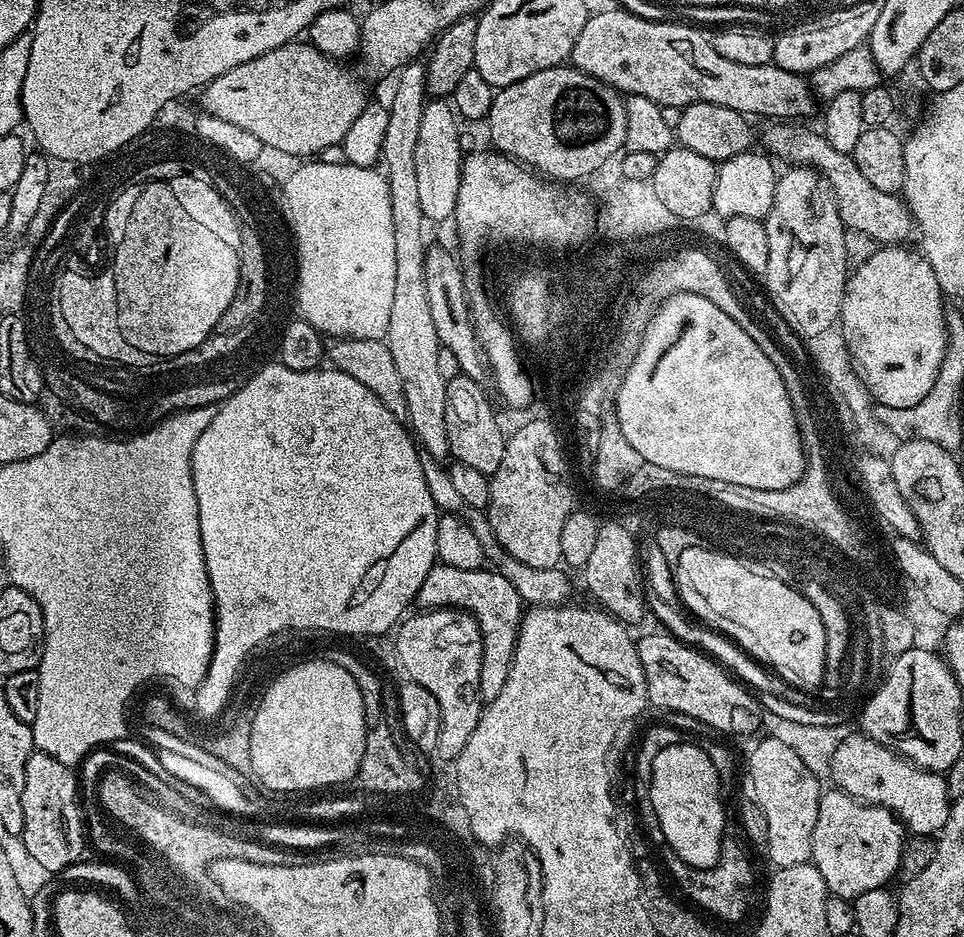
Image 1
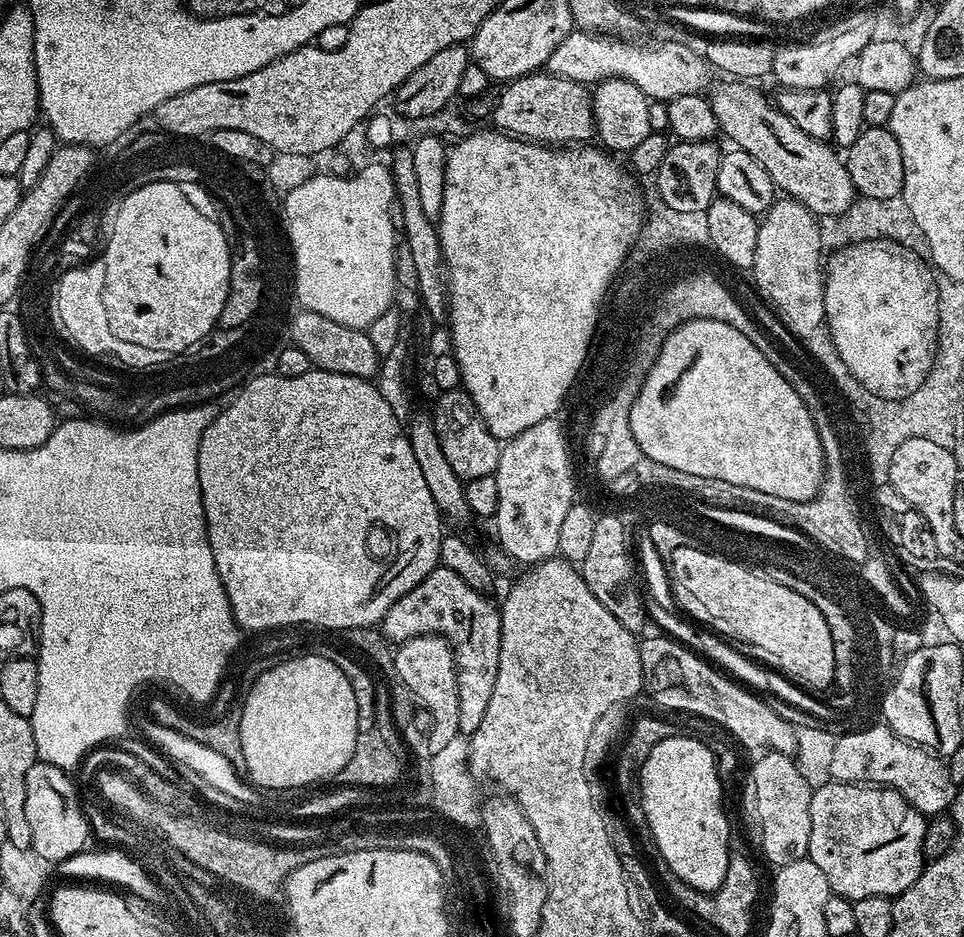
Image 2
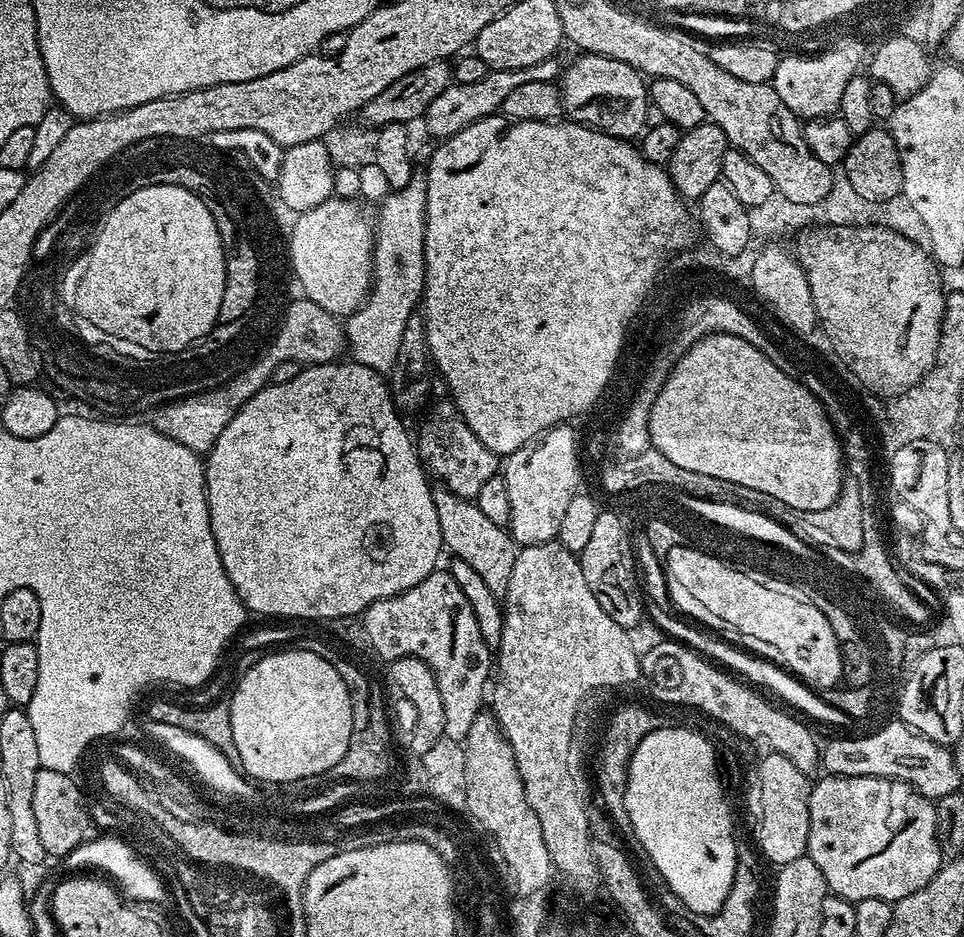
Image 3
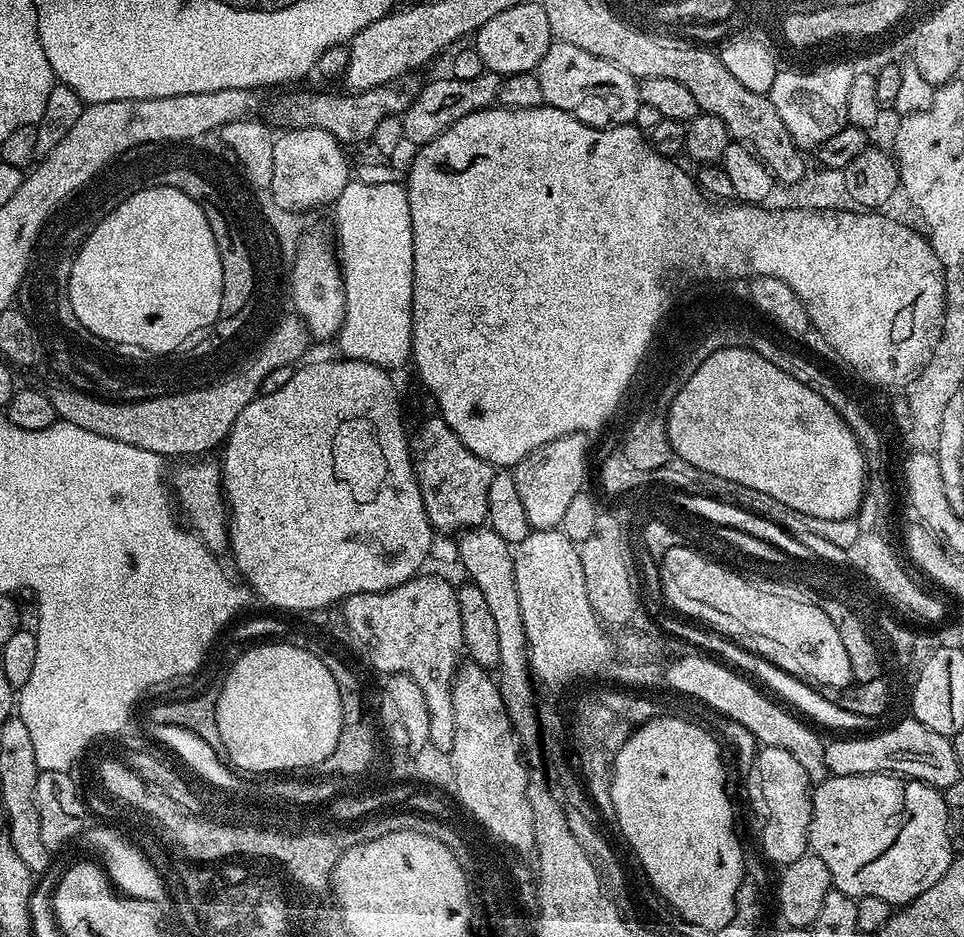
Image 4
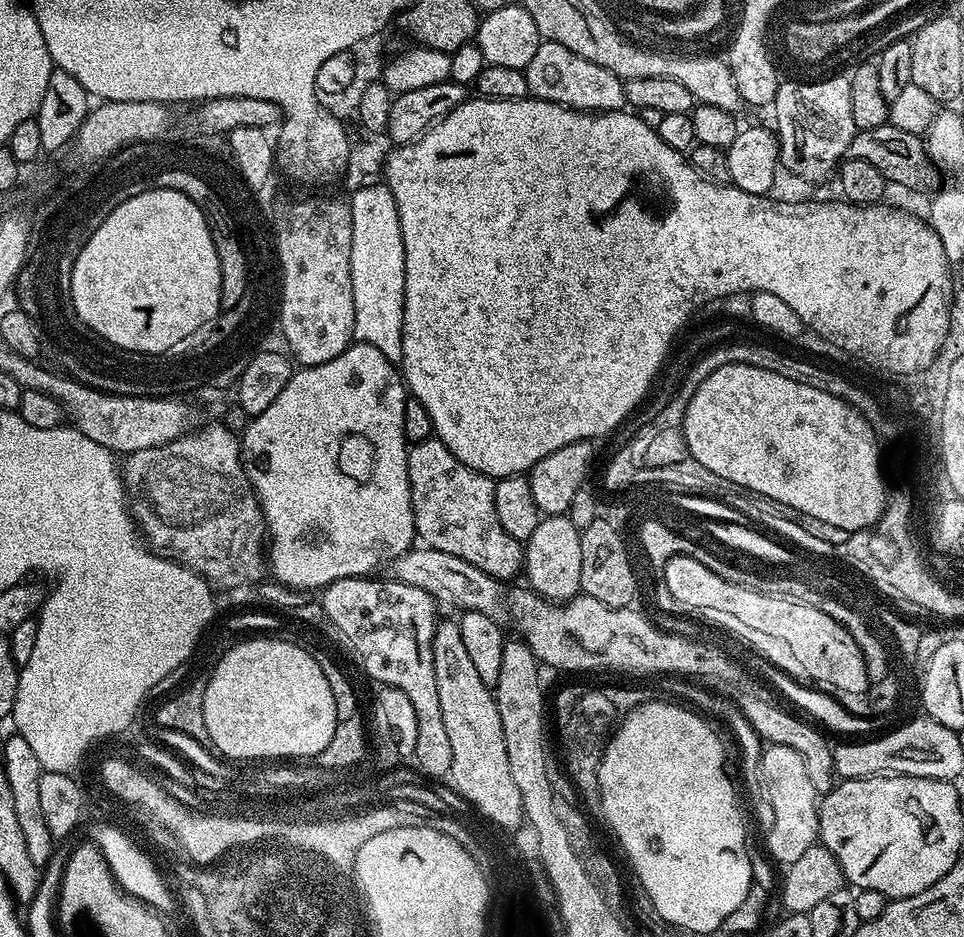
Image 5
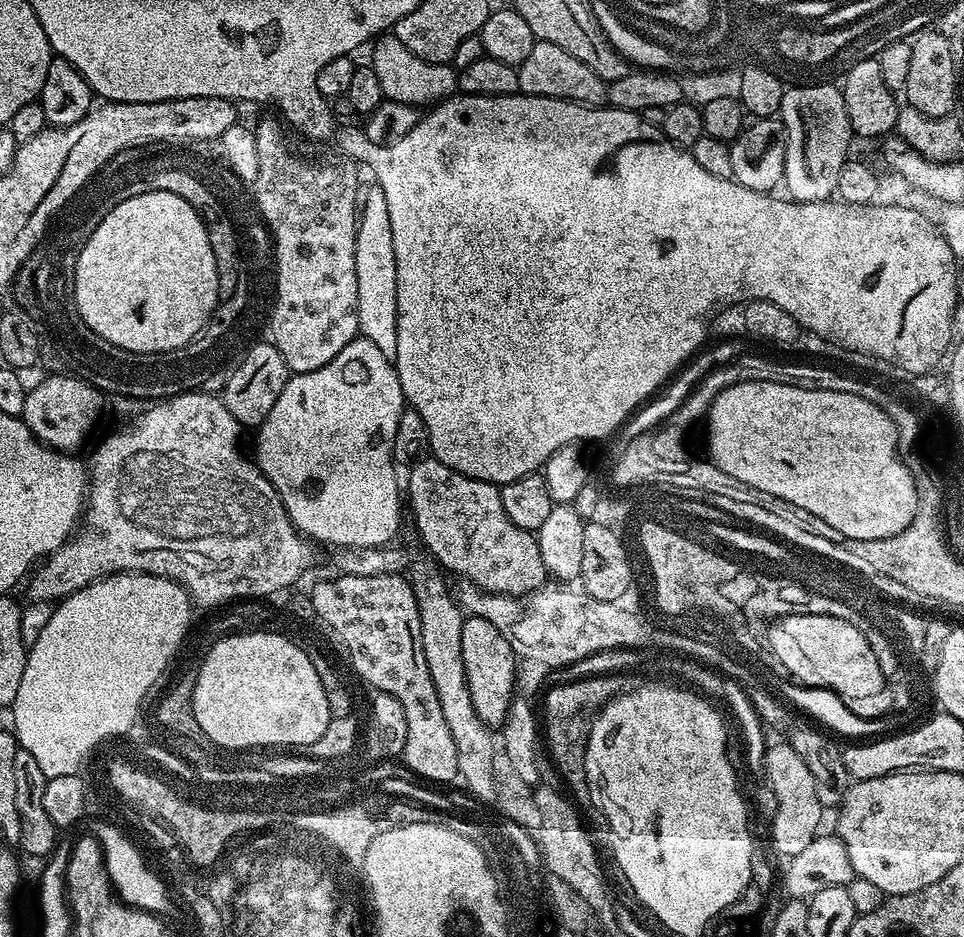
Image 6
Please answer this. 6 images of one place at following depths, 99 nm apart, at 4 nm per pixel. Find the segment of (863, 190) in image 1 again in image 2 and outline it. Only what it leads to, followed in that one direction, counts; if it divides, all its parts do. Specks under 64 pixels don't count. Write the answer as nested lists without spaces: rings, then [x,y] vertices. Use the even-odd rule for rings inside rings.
[[[735,78],[724,83],[728,84],[717,83],[710,92],[719,131],[725,132],[735,147],[760,163],[785,197],[806,205],[817,218],[844,216],[858,196],[845,157],[831,143],[810,138],[806,130],[794,126],[794,122],[790,122],[790,118],[756,86]]]

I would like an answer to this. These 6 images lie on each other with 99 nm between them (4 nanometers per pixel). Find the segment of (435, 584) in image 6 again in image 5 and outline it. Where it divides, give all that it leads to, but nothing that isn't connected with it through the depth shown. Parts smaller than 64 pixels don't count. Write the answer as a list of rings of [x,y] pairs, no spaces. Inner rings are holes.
[[[441,619],[434,630],[432,639],[434,654],[434,682],[438,682],[438,702],[442,705],[442,722],[446,726],[446,735],[450,737],[450,754],[452,755],[452,771],[450,784],[460,796],[468,801],[476,800],[494,820],[501,824],[515,824],[520,818],[522,794],[514,777],[510,775],[510,758],[506,758],[506,738],[502,734],[502,718],[498,714],[498,706],[493,689],[482,682],[478,669],[474,666],[466,645],[462,643],[459,623],[455,619]]]

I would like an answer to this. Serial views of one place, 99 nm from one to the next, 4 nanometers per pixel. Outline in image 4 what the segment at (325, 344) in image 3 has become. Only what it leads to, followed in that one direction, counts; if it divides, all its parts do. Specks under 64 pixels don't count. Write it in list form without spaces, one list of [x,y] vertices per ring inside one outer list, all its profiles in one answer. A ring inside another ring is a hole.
[[[289,314],[289,316],[281,315],[276,321],[279,329],[275,332],[275,335],[272,335],[271,339],[266,341],[263,360],[252,361],[246,364],[240,371],[227,375],[223,379],[217,380],[214,384],[206,385],[204,388],[188,388],[183,390],[184,392],[172,392],[169,396],[161,394],[149,400],[121,402],[115,398],[105,398],[99,394],[89,394],[80,391],[79,388],[72,387],[70,389],[51,389],[48,392],[48,401],[54,406],[59,419],[70,422],[74,426],[82,426],[82,430],[91,430],[94,434],[102,434],[102,438],[114,438],[118,442],[130,442],[132,448],[134,446],[142,446],[142,450],[153,457],[203,457],[205,454],[208,454],[211,448],[219,449],[224,441],[228,439],[238,414],[242,414],[242,410],[246,410],[248,403],[261,395],[260,386],[266,378],[266,374],[270,374],[270,370],[278,370],[278,366],[295,365],[297,363],[296,359],[307,350],[308,344],[310,345],[308,327],[304,325],[303,320],[299,316],[295,314]]]

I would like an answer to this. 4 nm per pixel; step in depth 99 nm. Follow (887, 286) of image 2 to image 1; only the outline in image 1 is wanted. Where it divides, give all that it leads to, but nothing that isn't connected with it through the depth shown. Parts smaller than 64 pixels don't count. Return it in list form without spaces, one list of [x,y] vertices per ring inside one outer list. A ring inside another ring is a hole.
[[[880,246],[872,252],[860,265],[851,269],[848,281],[844,287],[844,301],[840,306],[840,319],[838,321],[840,328],[845,334],[845,345],[848,347],[849,358],[852,360],[852,366],[855,368],[857,378],[869,390],[869,394],[877,405],[886,408],[909,408],[926,394],[933,391],[936,387],[936,375],[939,372],[939,364],[944,357],[944,345],[946,343],[946,333],[944,330],[944,313],[946,311],[946,300],[938,286],[938,278],[934,278],[934,270],[930,270],[930,262],[919,251],[911,252],[908,246]]]

